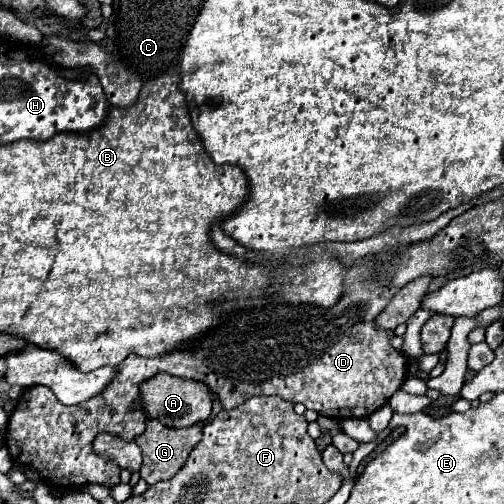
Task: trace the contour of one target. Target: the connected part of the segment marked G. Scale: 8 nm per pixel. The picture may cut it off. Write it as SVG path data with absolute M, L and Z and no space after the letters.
M149 420L147 422L147 430L143 432L143 436L139 436L135 442L137 446L143 450L143 468L141 468L141 478L151 486L151 484L157 484L161 480L169 480L173 478L181 468L183 464L187 462L187 456L189 452L193 450L193 446L201 440L203 432L201 432L201 426L195 424L195 426L187 426L187 428L179 428L179 430L173 430L173 428L167 428L163 426L159 420Z

